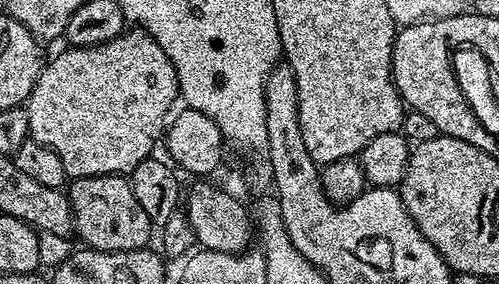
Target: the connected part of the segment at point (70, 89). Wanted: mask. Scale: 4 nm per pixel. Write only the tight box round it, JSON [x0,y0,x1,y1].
[24,29,179,180]

